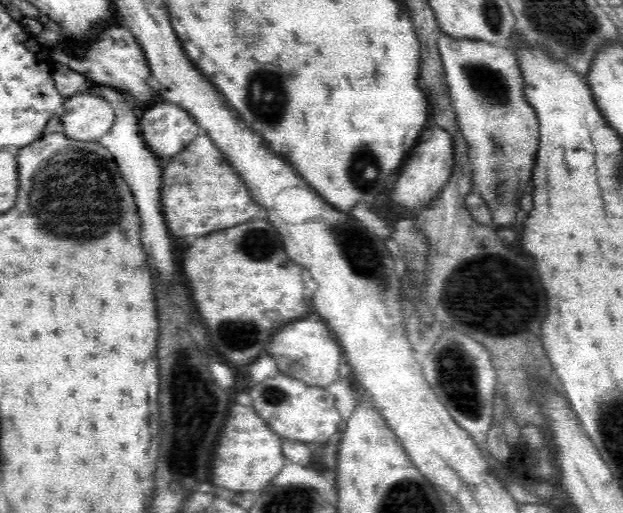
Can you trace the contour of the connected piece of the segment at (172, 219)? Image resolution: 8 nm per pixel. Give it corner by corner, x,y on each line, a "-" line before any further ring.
201,133
184,147
184,151
172,157
170,163
164,161
160,199
170,235
200,237
250,219
267,219
267,211
253,201
248,186
240,181
228,161
220,157
224,155
216,149
216,144

